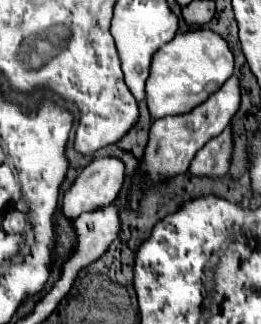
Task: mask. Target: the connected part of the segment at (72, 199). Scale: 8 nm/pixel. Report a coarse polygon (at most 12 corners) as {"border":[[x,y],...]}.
{"border":[[94,159],[62,197],[74,221],[118,199],[124,165]]}

